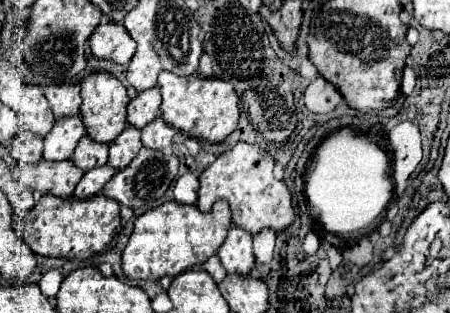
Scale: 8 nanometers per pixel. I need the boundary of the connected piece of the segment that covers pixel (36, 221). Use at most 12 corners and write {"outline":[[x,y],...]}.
{"outline":[[102,193],[42,195],[16,225],[38,255],[88,259],[122,229]]}

